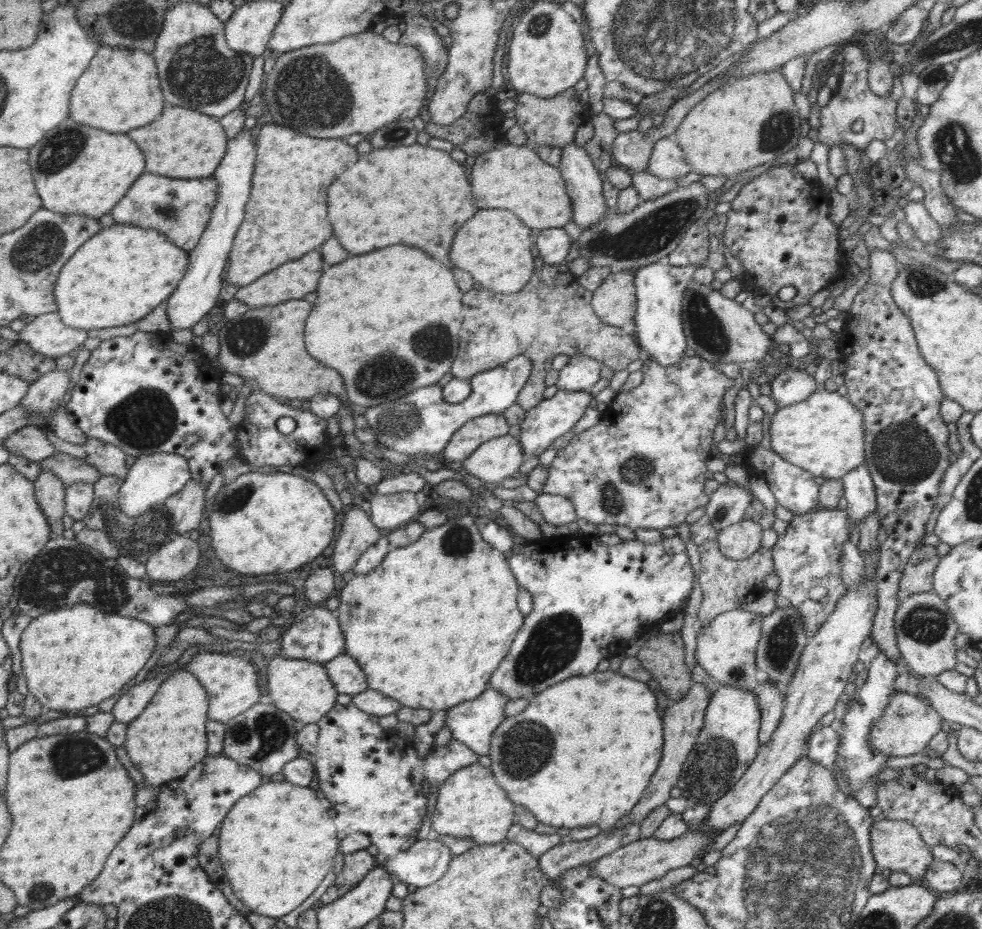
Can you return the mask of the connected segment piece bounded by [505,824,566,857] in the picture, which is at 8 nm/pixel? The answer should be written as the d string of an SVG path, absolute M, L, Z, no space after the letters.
M513 824L508 830L506 839L508 842L522 845L531 855L539 857L553 846L564 840L564 833L539 834L520 825Z

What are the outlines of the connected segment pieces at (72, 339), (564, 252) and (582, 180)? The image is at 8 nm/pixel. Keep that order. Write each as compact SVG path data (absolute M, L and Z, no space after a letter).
M56 311L37 316L32 322L26 323L18 336L20 342L28 344L32 350L56 358L81 348L88 338L88 331L64 324Z
M562 227L541 230L540 235L536 238L539 258L548 265L565 262L573 241Z
M576 142L566 144L561 150L559 170L564 179L567 194L573 203L572 221L581 228L592 227L592 224L600 221L608 212L603 196L604 178L592 163L590 156Z

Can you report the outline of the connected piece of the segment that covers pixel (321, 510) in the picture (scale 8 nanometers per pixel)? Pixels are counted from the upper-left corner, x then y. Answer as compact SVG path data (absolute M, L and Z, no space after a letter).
M250 471L238 476L205 503L205 510L210 511L210 536L216 556L230 570L247 575L292 572L312 562L332 542L336 522L341 517L312 480L280 471L268 474Z

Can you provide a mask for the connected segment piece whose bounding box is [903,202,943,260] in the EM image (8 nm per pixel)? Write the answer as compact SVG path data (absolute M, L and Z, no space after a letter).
M909 202L903 210L908 225L910 225L910 228L914 229L914 233L916 233L916 238L924 242L923 250L926 250L926 252L935 259L943 260L941 256L934 254L936 241L938 241L938 237L942 235L942 228L940 228L940 225L930 216L923 202Z

